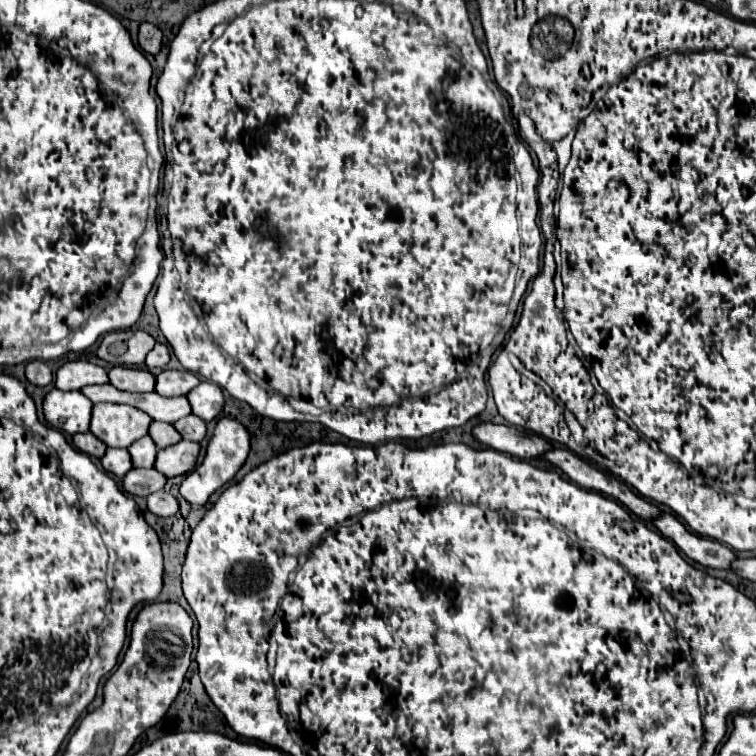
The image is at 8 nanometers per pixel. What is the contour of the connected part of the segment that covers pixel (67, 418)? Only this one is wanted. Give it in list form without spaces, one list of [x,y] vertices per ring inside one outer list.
[[[53,388],[43,402],[43,414],[47,422],[67,434],[87,432],[91,422],[93,402],[83,392],[63,392]]]

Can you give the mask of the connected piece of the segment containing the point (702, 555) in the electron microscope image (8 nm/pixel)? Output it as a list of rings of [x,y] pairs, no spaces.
[[[665,512],[663,518],[657,518],[653,524],[667,540],[673,540],[673,544],[679,550],[683,550],[683,554],[687,558],[691,558],[693,562],[697,562],[701,566],[731,570],[733,562],[737,560],[737,554],[731,548],[727,548],[711,538],[703,538],[703,536],[691,532],[673,514]]]

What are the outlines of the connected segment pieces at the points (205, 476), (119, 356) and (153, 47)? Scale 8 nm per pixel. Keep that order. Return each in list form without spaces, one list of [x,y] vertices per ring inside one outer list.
[[[223,416],[219,420],[215,432],[213,432],[213,438],[209,440],[205,460],[201,462],[199,468],[191,470],[191,474],[183,480],[183,484],[179,488],[181,496],[185,500],[189,500],[191,506],[203,506],[203,504],[207,504],[209,496],[215,490],[219,490],[221,486],[225,486],[239,472],[239,468],[243,466],[243,462],[249,456],[249,450],[251,450],[251,434],[249,434],[249,430],[243,424],[239,424],[237,420]]]
[[[117,330],[103,338],[97,356],[121,366],[141,366],[155,344],[157,340],[143,330]]]
[[[143,22],[139,28],[139,46],[149,54],[159,54],[161,44],[163,44],[161,30],[151,22]]]

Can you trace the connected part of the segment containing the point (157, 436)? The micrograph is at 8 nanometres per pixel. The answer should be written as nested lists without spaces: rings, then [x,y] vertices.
[[[153,422],[149,436],[157,442],[159,448],[167,448],[167,446],[177,444],[181,440],[181,434],[175,430],[175,426],[167,424],[167,422]]]

